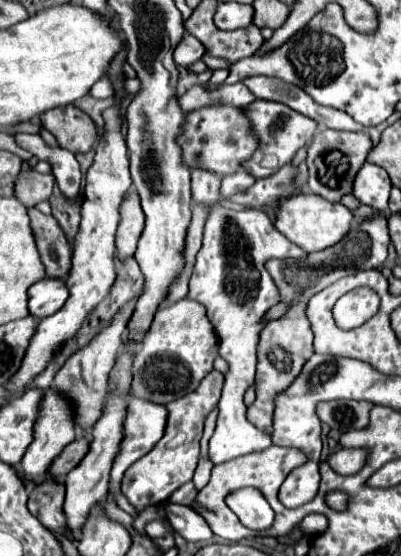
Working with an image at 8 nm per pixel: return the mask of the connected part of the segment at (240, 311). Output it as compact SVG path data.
M197 169L191 171L193 205L209 207L209 215L203 227L203 245L197 253L197 263L189 279L189 297L207 309L207 317L219 337L219 355L229 363L219 401L217 427L209 441L209 459L215 465L251 451L267 449L271 445L271 437L247 421L247 407L243 403L243 395L255 379L257 341L265 325L263 315L269 307L279 303L277 287L265 269L265 261L271 257L299 259L307 255L273 227L267 213L257 209L233 211L221 207L219 187L221 177L213 177L213 173L203 173Z

